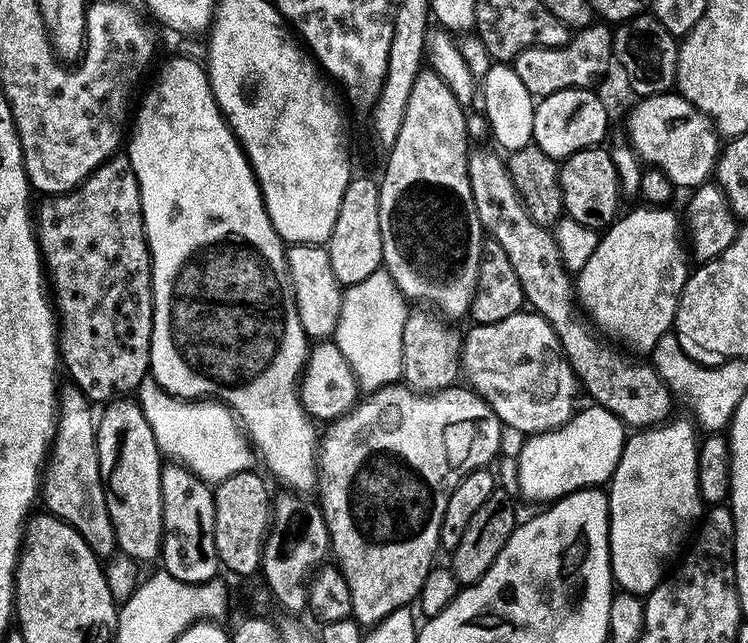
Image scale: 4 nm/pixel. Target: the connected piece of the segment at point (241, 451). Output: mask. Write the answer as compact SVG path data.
M151 378L145 380L143 388L139 389L138 403L154 430L154 438L161 453L183 464L209 486L226 482L226 478L234 478L234 474L253 471L253 445L241 421L227 404L189 402L187 399L171 396Z

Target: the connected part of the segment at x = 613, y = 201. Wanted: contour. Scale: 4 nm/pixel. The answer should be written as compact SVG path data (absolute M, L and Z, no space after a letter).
M607 149L580 151L566 160L560 168L560 189L563 192L565 213L575 225L604 230L615 223L621 211L620 179L612 155Z

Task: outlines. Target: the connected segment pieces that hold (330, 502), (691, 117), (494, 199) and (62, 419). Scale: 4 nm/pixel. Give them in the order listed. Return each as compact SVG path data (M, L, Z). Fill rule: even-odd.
M385 386L377 388L371 394L365 395L351 412L345 413L338 420L333 420L327 425L328 433L323 433L318 444L318 472L320 476L320 501L319 507L324 513L324 521L332 539L331 555L336 556L344 576L336 568L320 566L312 573L308 586L308 608L325 625L338 623L340 620L353 616L356 623L361 626L375 626L382 623L388 615L394 614L400 608L415 605L421 599L421 589L426 586L428 575L437 563L436 552L441 551L440 535L446 518L446 506L450 506L450 498L454 490L465 480L471 472L479 468L488 468L491 460L500 452L500 443L506 435L506 428L501 424L498 414L490 405L471 387L453 386L441 391L439 394L421 394L408 386Z
M679 94L645 96L628 116L627 143L645 165L667 176L677 189L703 188L713 179L722 140L713 123ZM721 143L721 144L720 144Z
M480 152L477 156L475 153L468 164L472 179L471 190L473 198L476 199L477 217L481 220L484 232L495 243L500 244L502 250L506 250L522 282L525 297L541 296L542 299L549 300L548 308L552 311L551 323L560 340L566 342L567 351L576 352L581 348L588 355L574 358L572 356L570 363L575 368L583 387L584 384L588 387L589 394L593 396L592 400L597 405L608 408L629 429L647 430L653 426L663 425L673 415L671 412L674 396L656 368L648 362L639 364L638 361L623 356L618 349L611 348L608 344L599 344L588 333L586 325L572 324L577 308L574 303L574 280L573 277L568 277L568 272L564 269L564 256L560 253L563 251L558 247L555 235L545 225L536 223L528 213L528 208L514 186L505 161Z
M75 386L61 387L58 392L58 423L56 425L56 439L50 449L46 467L42 473L42 504L51 515L63 520L86 542L91 548L117 547L116 531L110 518L108 509L109 495L102 478L102 466L98 454L98 416L94 411L91 400L87 400Z

